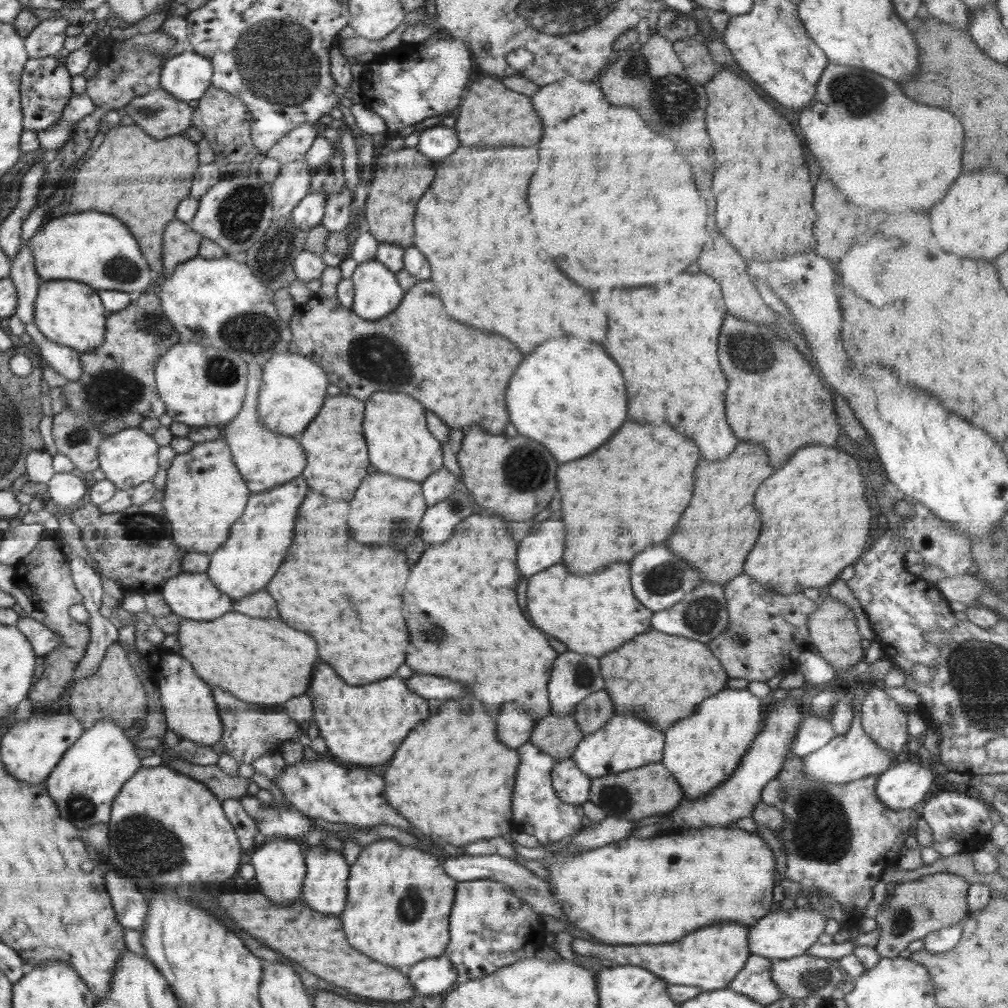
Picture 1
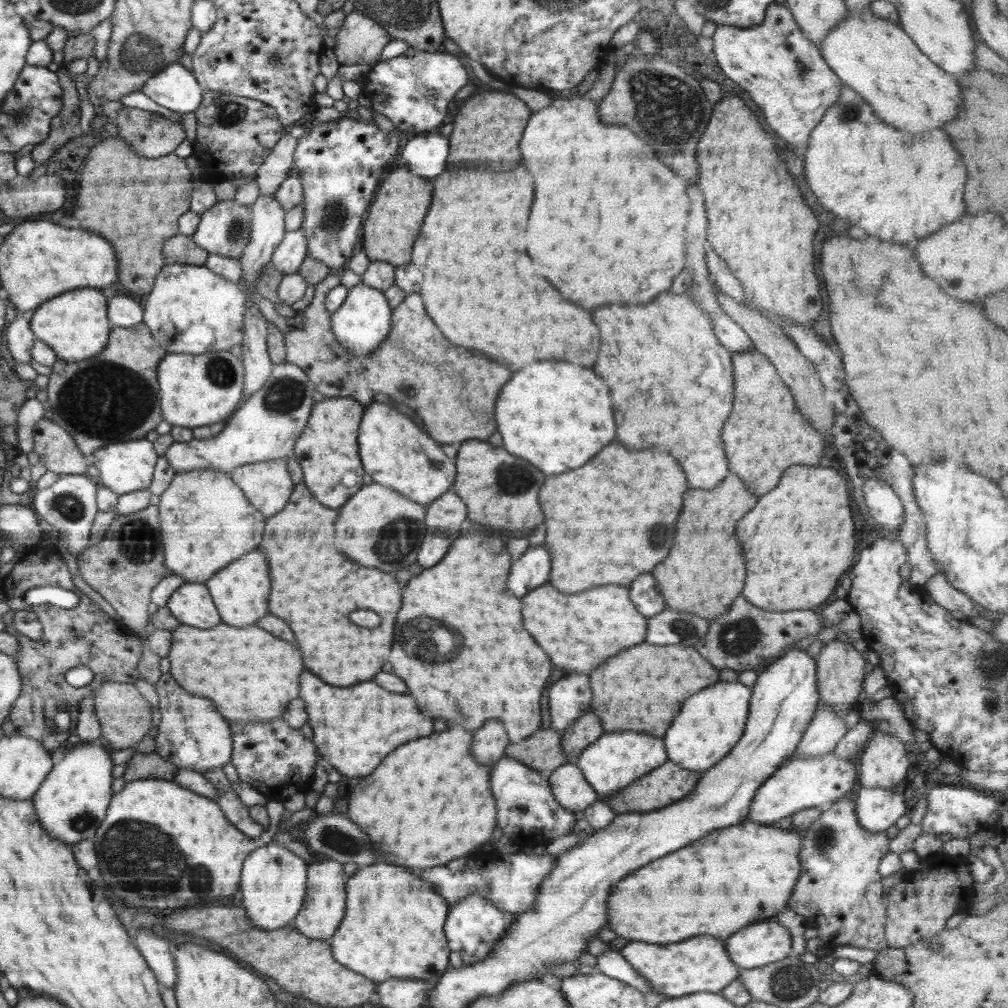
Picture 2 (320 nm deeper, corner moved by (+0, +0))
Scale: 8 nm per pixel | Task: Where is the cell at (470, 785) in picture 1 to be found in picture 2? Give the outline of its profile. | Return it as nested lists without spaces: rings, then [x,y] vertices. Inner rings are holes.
[[[454,726],[442,734],[432,734],[398,746],[380,766],[352,789],[346,815],[360,827],[375,850],[381,850],[381,862],[398,864],[410,870],[442,866],[451,860],[476,854],[476,848],[492,838],[497,826],[497,806],[490,794],[490,766],[476,764],[470,756],[472,732]]]

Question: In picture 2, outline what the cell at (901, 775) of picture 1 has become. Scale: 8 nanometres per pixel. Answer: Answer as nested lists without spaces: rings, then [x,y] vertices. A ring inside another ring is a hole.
[[[905,787],[864,788],[858,790],[855,813],[859,825],[870,832],[886,831],[906,814]]]

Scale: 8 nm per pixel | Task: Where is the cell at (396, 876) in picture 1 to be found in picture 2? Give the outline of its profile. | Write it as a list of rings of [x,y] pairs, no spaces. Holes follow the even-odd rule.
[[[380,861],[348,877],[345,915],[329,940],[333,957],[342,966],[376,983],[394,978],[416,978],[436,984],[449,965],[450,949],[443,926],[450,906],[446,898],[433,890],[431,882],[402,870],[400,865],[390,864]]]

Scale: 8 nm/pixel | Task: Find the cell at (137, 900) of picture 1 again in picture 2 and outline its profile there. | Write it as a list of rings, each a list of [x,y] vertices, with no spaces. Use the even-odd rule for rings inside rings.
[[[150,930],[135,933],[134,944],[146,958],[148,966],[154,970],[156,980],[174,990],[177,983],[176,963],[173,957],[174,946],[166,942],[162,936],[152,934]]]

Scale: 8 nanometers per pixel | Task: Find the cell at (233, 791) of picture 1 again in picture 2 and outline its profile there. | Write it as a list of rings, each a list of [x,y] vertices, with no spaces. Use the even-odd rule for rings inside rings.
[[[155,751],[152,753],[136,752],[127,761],[123,778],[126,783],[142,779],[168,779],[173,780],[178,767],[163,759]]]

